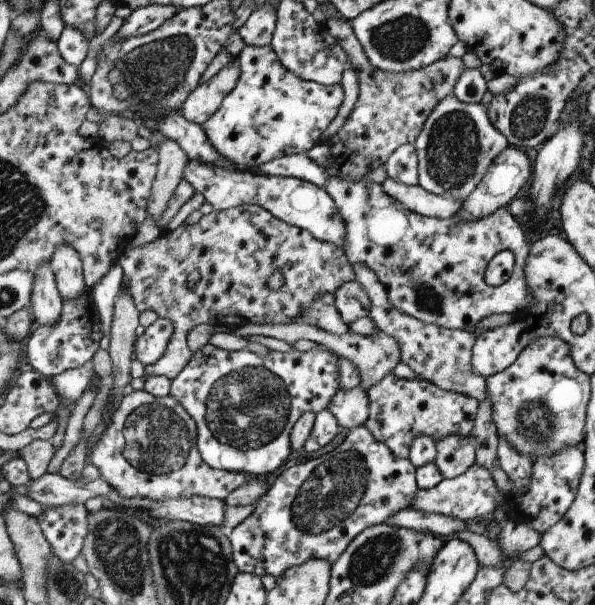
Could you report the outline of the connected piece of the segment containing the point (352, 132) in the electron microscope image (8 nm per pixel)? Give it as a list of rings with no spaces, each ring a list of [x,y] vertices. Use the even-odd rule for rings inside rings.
[[[333,16],[324,21],[323,28],[346,54],[347,65],[356,71],[357,97],[346,121],[335,133],[336,139],[332,137],[334,149],[340,149],[344,155],[332,155],[332,165],[328,169],[326,166],[320,169],[330,177],[352,183],[376,165],[382,165],[400,145],[414,143],[426,117],[438,105],[438,101],[442,101],[446,95],[453,95],[453,85],[466,67],[460,57],[445,56],[417,70],[386,73],[370,65],[347,20]]]

